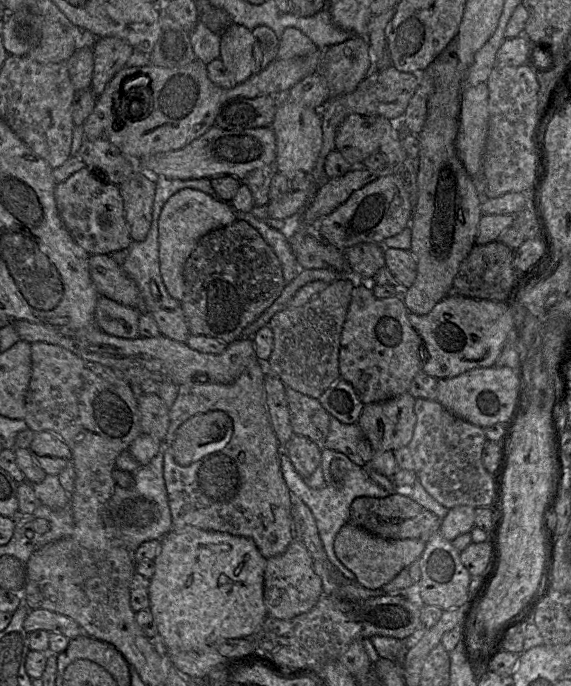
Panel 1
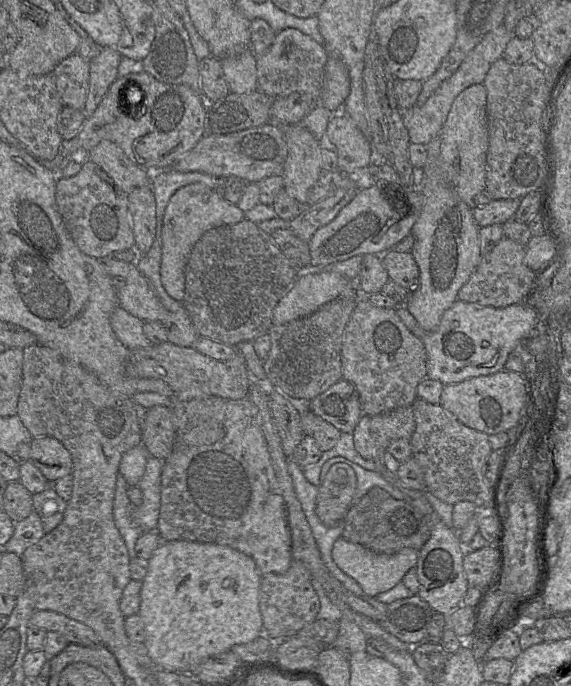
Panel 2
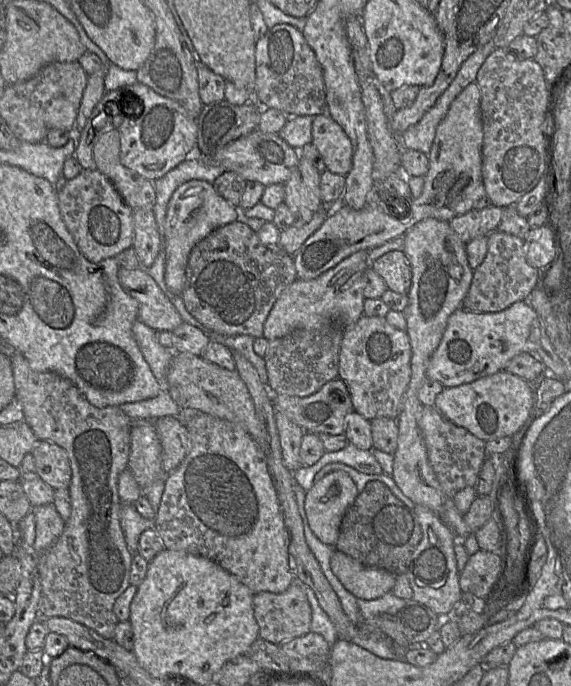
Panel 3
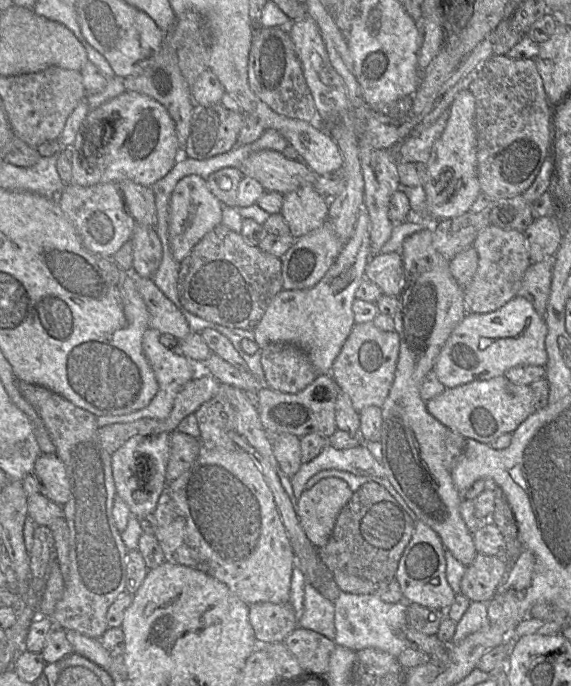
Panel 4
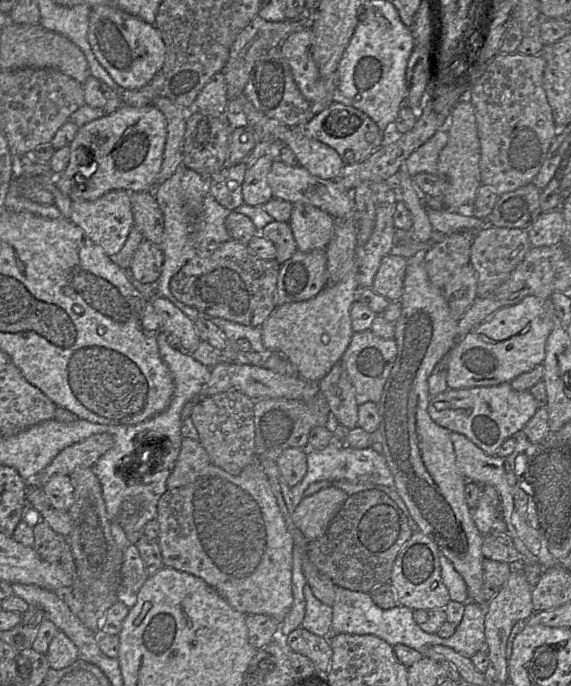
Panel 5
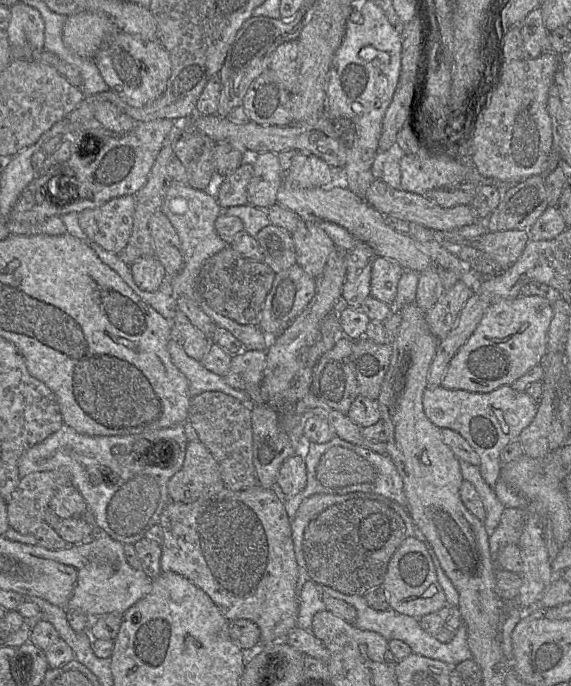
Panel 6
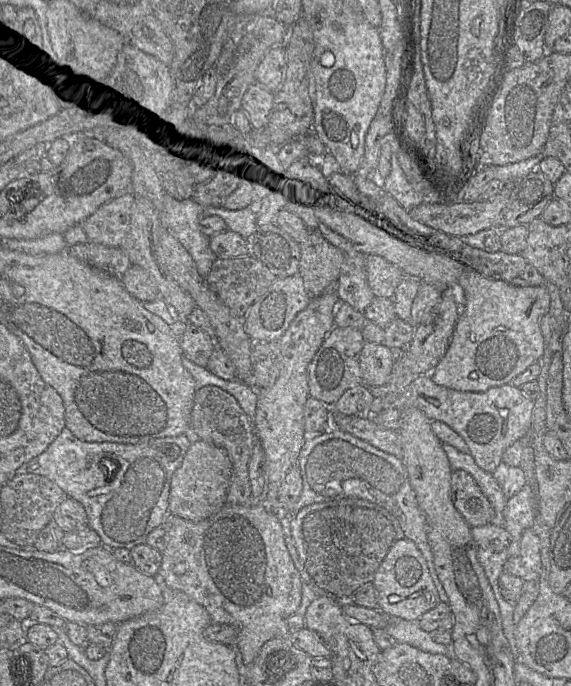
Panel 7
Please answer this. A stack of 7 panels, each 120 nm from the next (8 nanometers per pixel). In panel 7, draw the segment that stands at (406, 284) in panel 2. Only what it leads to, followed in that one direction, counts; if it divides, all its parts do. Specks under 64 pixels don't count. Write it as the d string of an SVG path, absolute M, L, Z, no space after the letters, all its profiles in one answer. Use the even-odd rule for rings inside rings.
M366 257L366 275L369 288L374 298L392 299L396 288L406 275L383 257Z

